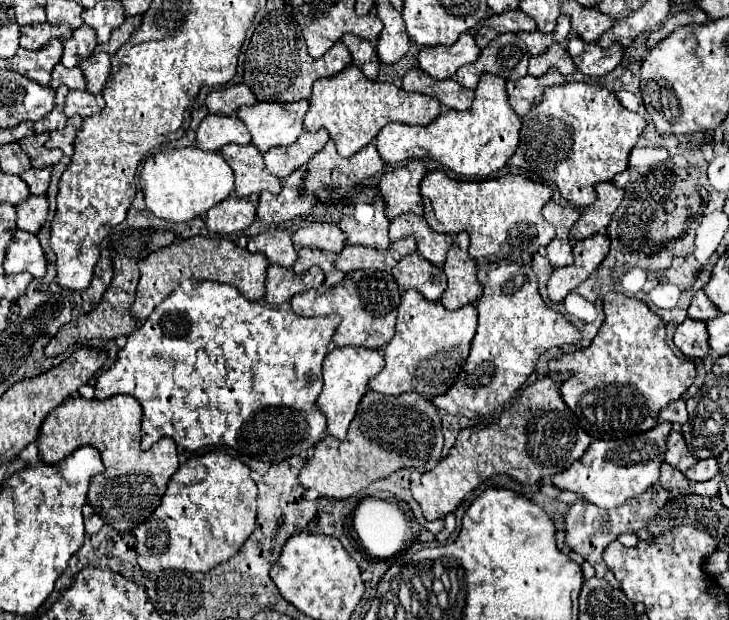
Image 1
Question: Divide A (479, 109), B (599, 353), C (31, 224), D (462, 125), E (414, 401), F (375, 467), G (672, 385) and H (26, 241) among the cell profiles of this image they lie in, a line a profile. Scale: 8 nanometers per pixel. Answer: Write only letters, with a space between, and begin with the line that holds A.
A D
B G
C
E F
H

